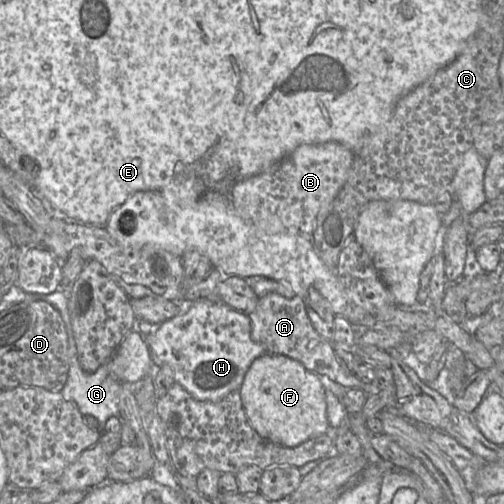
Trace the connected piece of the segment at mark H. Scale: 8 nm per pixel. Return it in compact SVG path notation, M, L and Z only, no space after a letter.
M206 298L179 303L181 303L181 311L160 323L146 336L154 366L169 365L173 369L175 383L180 384L196 400L219 401L228 393L239 390L252 362L268 352L262 345L252 340L251 320L248 314L222 302Z

